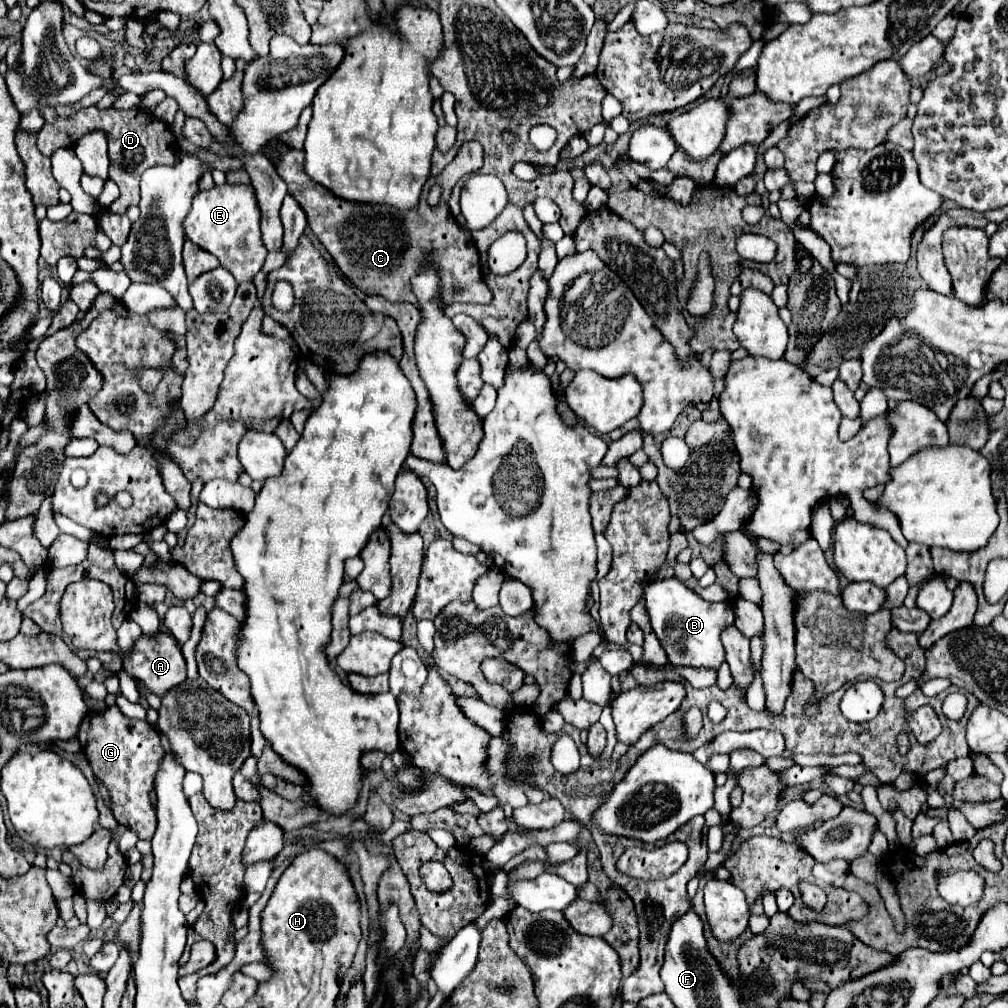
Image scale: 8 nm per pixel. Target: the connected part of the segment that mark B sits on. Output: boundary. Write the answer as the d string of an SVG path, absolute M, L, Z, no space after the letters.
M675 577L647 585L641 595L641 603L649 615L657 639L667 653L667 659L673 665L719 669L725 659L719 633L725 629L725 625L735 621L733 609L727 603L707 603Z

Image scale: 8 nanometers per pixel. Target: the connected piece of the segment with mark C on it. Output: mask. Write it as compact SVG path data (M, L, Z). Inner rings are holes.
M275 139L271 145L277 149L277 175L287 183L289 195L301 205L301 209L307 215L307 223L315 237L321 241L321 245L331 253L343 275L359 287L363 293L379 293L389 301L409 301L417 305L417 299L411 293L409 277L417 273L423 255L433 249L433 261L439 267L441 273L441 297L445 305L449 303L489 303L493 299L489 287L485 285L481 271L479 271L479 251L475 243L471 241L469 231L461 229L455 223L455 217L449 213L447 199L451 195L451 189L455 187L457 179L463 175L477 173L483 165L483 149L477 141L465 141L455 159L445 167L445 171L437 177L429 177L429 181L423 187L419 207L413 209L413 213L397 213L397 209L385 209L385 207L373 207L373 205L357 205L351 201L341 201L333 197L327 189L321 189L321 185L309 181L307 173L303 171L303 151L289 149L287 145L279 143ZM433 185L441 185L443 193L439 199L439 205L431 207L427 203L427 195Z

